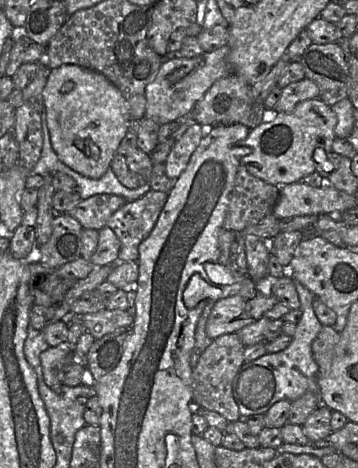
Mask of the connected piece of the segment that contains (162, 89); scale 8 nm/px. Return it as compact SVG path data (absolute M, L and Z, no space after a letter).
M225 45L194 58L164 58L155 80L146 87L145 118L162 125L189 116L195 104L217 80L233 74L228 62L229 52L229 46Z

